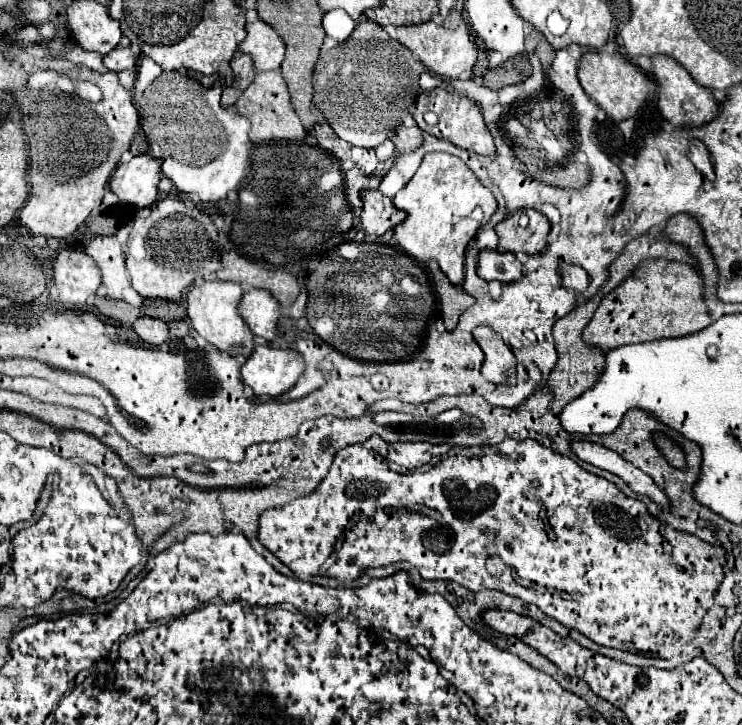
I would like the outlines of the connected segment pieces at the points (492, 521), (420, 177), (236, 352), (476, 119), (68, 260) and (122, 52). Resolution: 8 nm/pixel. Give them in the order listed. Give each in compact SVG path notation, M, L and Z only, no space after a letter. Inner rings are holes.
M371 436L365 442L339 450L327 476L311 494L261 512L257 528L259 542L291 568L297 578L309 578L311 574L357 580L367 568L405 560L417 568L423 580L453 580L473 592L483 588L499 590L539 606L547 616L559 620L567 628L579 630L601 646L621 648L621 644L631 644L637 652L665 660L681 654L683 646L695 636L723 580L723 566L715 558L715 548L711 544L693 534L677 532L667 524L663 534L661 522L647 512L647 506L641 500L625 496L609 480L583 470L569 456L553 452L531 438L521 442L503 440L497 448L463 448L429 442L389 444L379 436ZM569 474L573 474L575 484L593 482L593 506L589 512L589 506L585 504L589 496L583 496L583 484L579 484L579 498L575 496L575 500L579 500L575 524L565 526L549 522L555 534L555 538L549 538L539 514L545 506L551 520L551 512L555 514L553 508L559 506L559 490L565 486ZM343 534L345 542L333 560L335 542ZM489 556L499 556L507 566L505 572L491 576L485 568Z
M431 152L423 158L409 184L397 192L393 202L399 210L409 214L403 224L395 226L395 242L419 262L435 260L451 284L459 286L463 282L465 250L469 242L497 212L497 200L491 190L477 180L461 158L445 152Z
M203 282L201 286L195 286L187 294L187 314L193 324L193 328L207 340L211 342L217 350L227 352L229 356L249 356L253 352L253 334L247 328L245 320L241 318L237 306L243 298L243 288L237 282Z
M435 88L431 92L423 92L419 96L419 102L417 102L417 110L415 110L415 120L419 124L421 130L429 132L431 136L437 136L437 138L445 138L449 140L451 144L455 144L457 148L463 148L463 150L471 150L479 156L495 156L497 154L497 148L495 148L495 142L493 142L493 136L491 132L487 130L485 122L483 122L483 116L479 114L479 108L473 100L453 92L453 90L445 90L445 88ZM427 110L433 110L437 116L439 116L439 122L435 126L427 124L423 120L423 114Z
M61 250L53 262L53 278L61 302L85 304L101 286L101 270L85 252Z
M117 46L107 56L103 56L103 64L111 72L131 70L131 68L135 68L135 62L137 62L137 58L135 58L133 50L131 48L123 48L123 46Z

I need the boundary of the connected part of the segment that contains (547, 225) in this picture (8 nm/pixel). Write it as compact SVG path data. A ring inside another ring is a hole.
M527 210L527 214L531 218L527 228L519 226L517 214L507 216L495 226L495 232L499 236L497 252L525 252L529 256L543 252L543 248L547 246L547 236L551 232L551 222L537 210Z

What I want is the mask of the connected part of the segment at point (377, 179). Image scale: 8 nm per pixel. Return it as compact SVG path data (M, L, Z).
M359 166L345 172L345 194L347 194L347 200L349 200L349 204L351 204L355 216L359 216L359 212L361 212L361 208L363 208L361 192L377 190L379 184L381 184L381 176L383 176L383 174L367 176Z

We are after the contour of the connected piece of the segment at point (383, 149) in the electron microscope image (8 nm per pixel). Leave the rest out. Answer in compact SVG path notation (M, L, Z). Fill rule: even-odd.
M390 132L389 137L385 140L385 142L375 149L376 156L381 162L395 156L395 146L392 141L394 135L395 132Z

